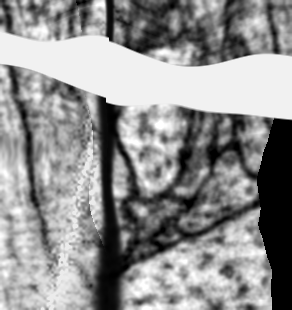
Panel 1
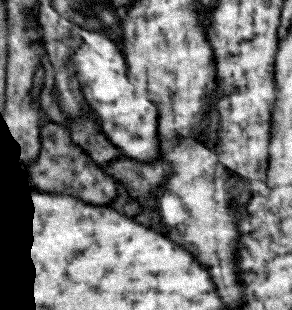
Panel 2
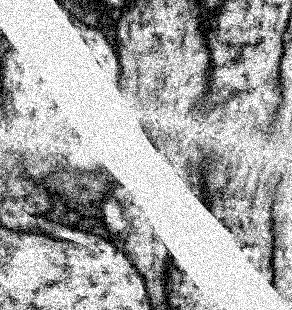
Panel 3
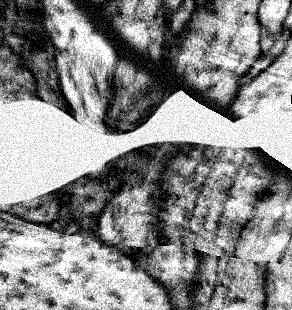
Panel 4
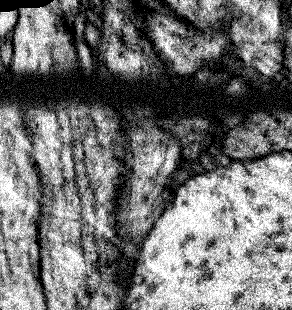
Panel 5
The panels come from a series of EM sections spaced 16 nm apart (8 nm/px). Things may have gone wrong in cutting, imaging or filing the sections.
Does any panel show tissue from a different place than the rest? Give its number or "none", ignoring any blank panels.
none

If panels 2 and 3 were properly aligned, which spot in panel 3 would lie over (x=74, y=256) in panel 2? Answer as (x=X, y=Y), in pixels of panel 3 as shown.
(x=42, y=286)

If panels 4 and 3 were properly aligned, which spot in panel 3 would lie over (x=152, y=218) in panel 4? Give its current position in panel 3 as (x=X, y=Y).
(x=193, y=183)

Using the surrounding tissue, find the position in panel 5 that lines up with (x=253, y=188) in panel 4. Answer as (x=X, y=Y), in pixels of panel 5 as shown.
(x=40, y=118)

